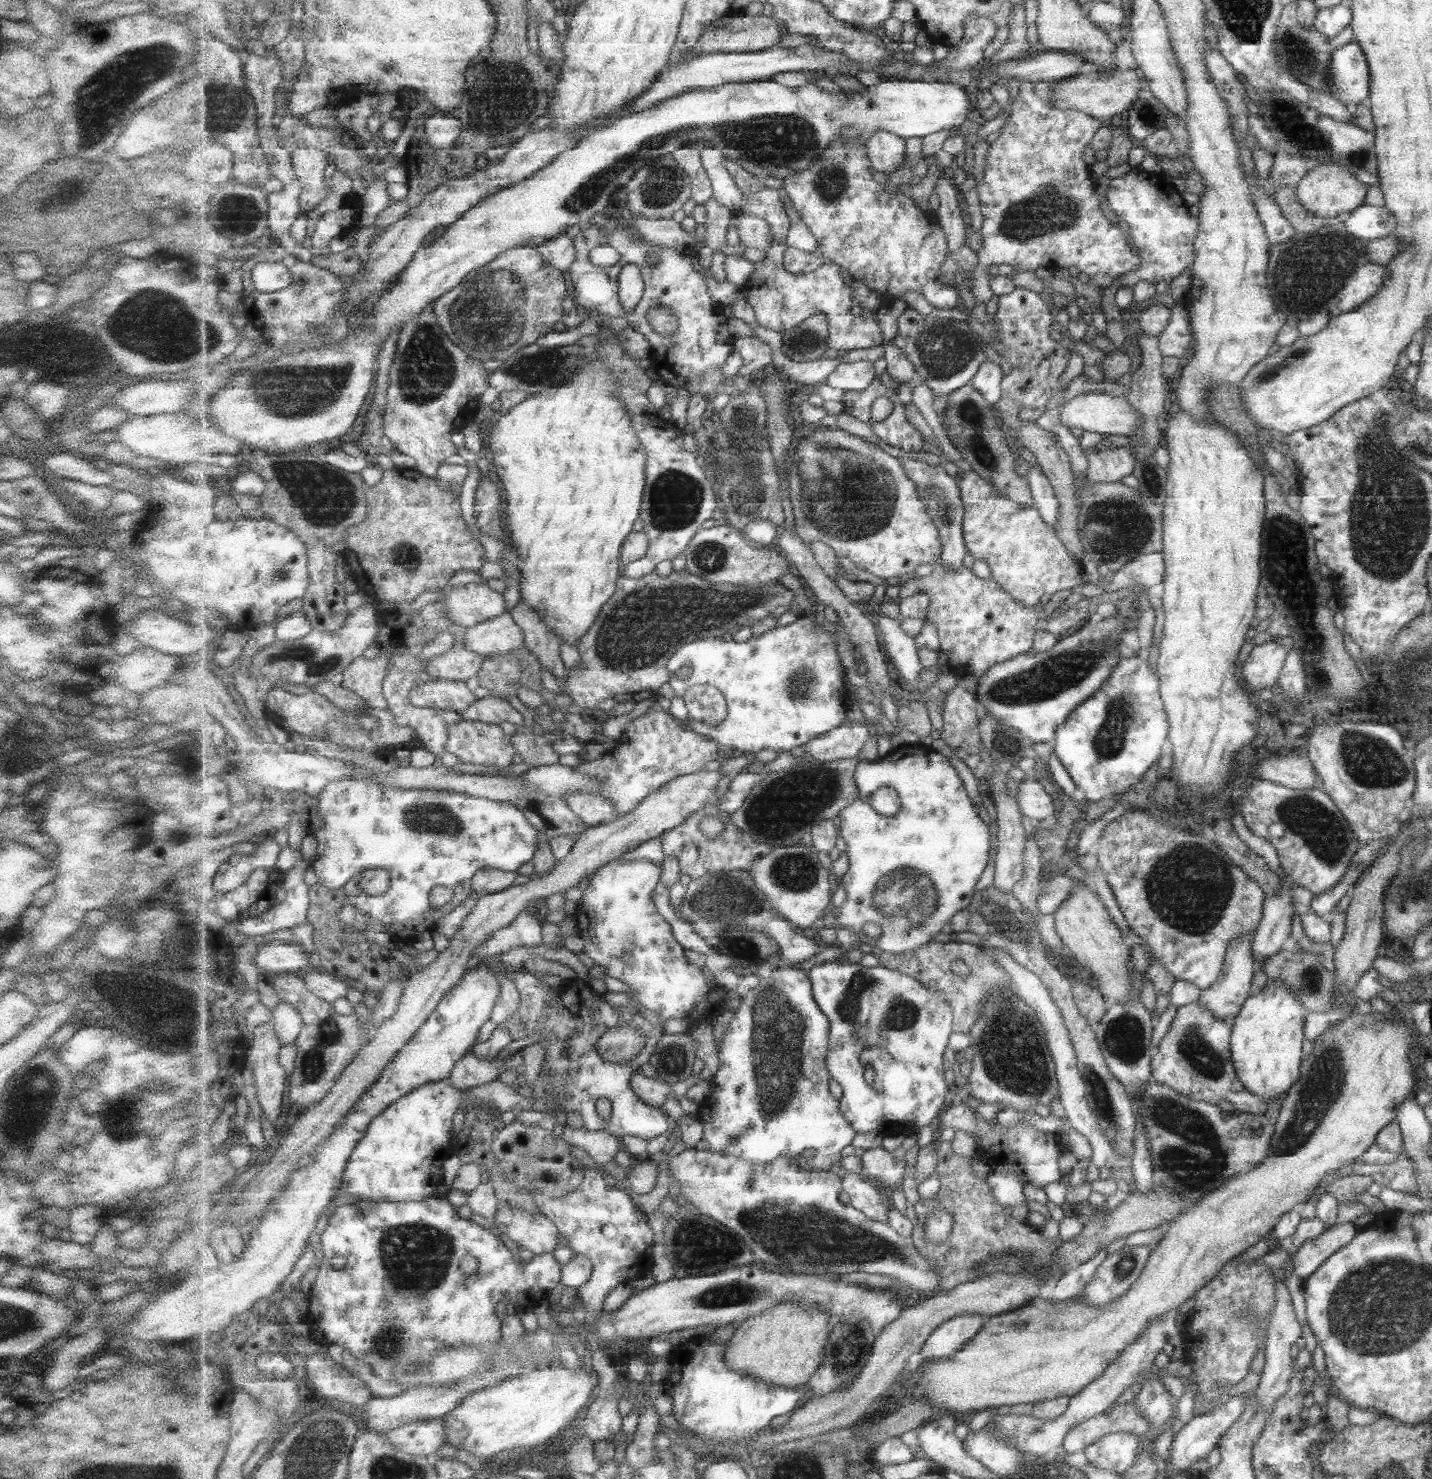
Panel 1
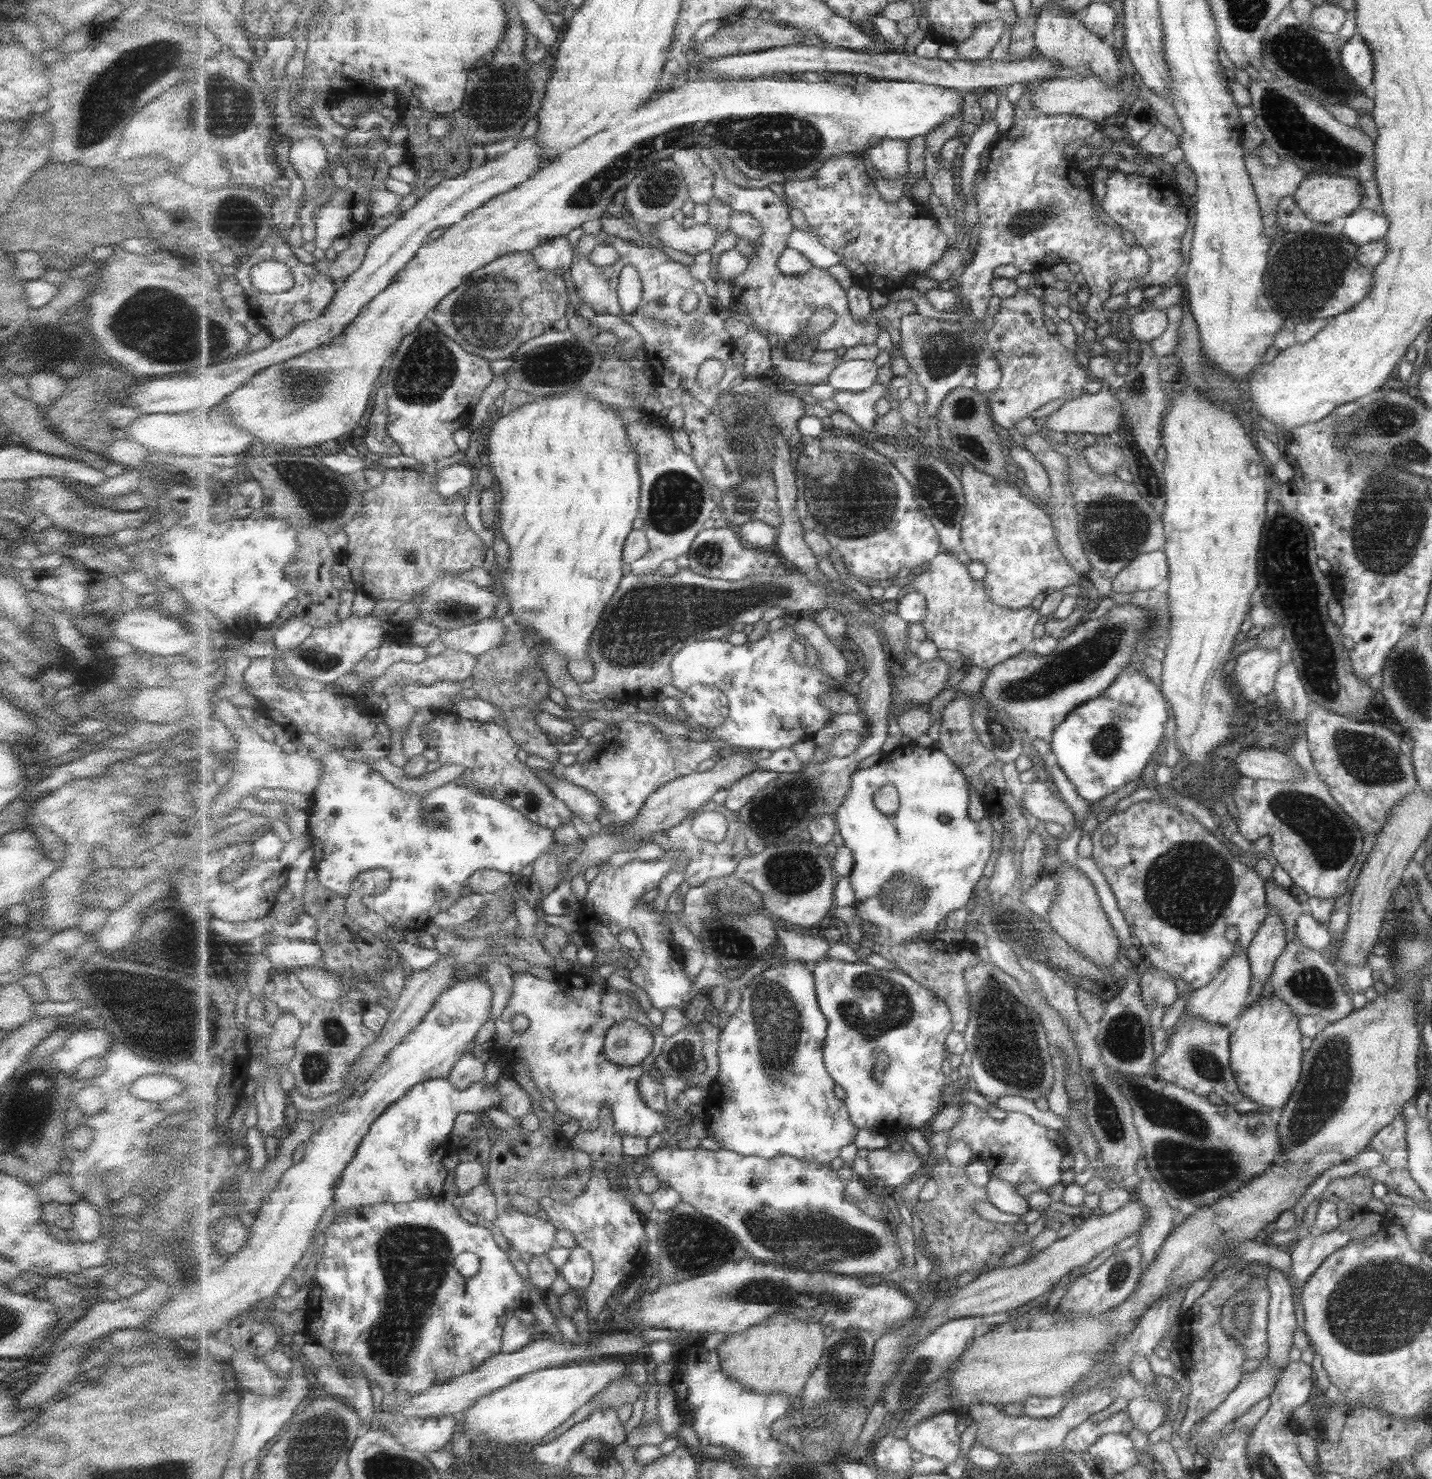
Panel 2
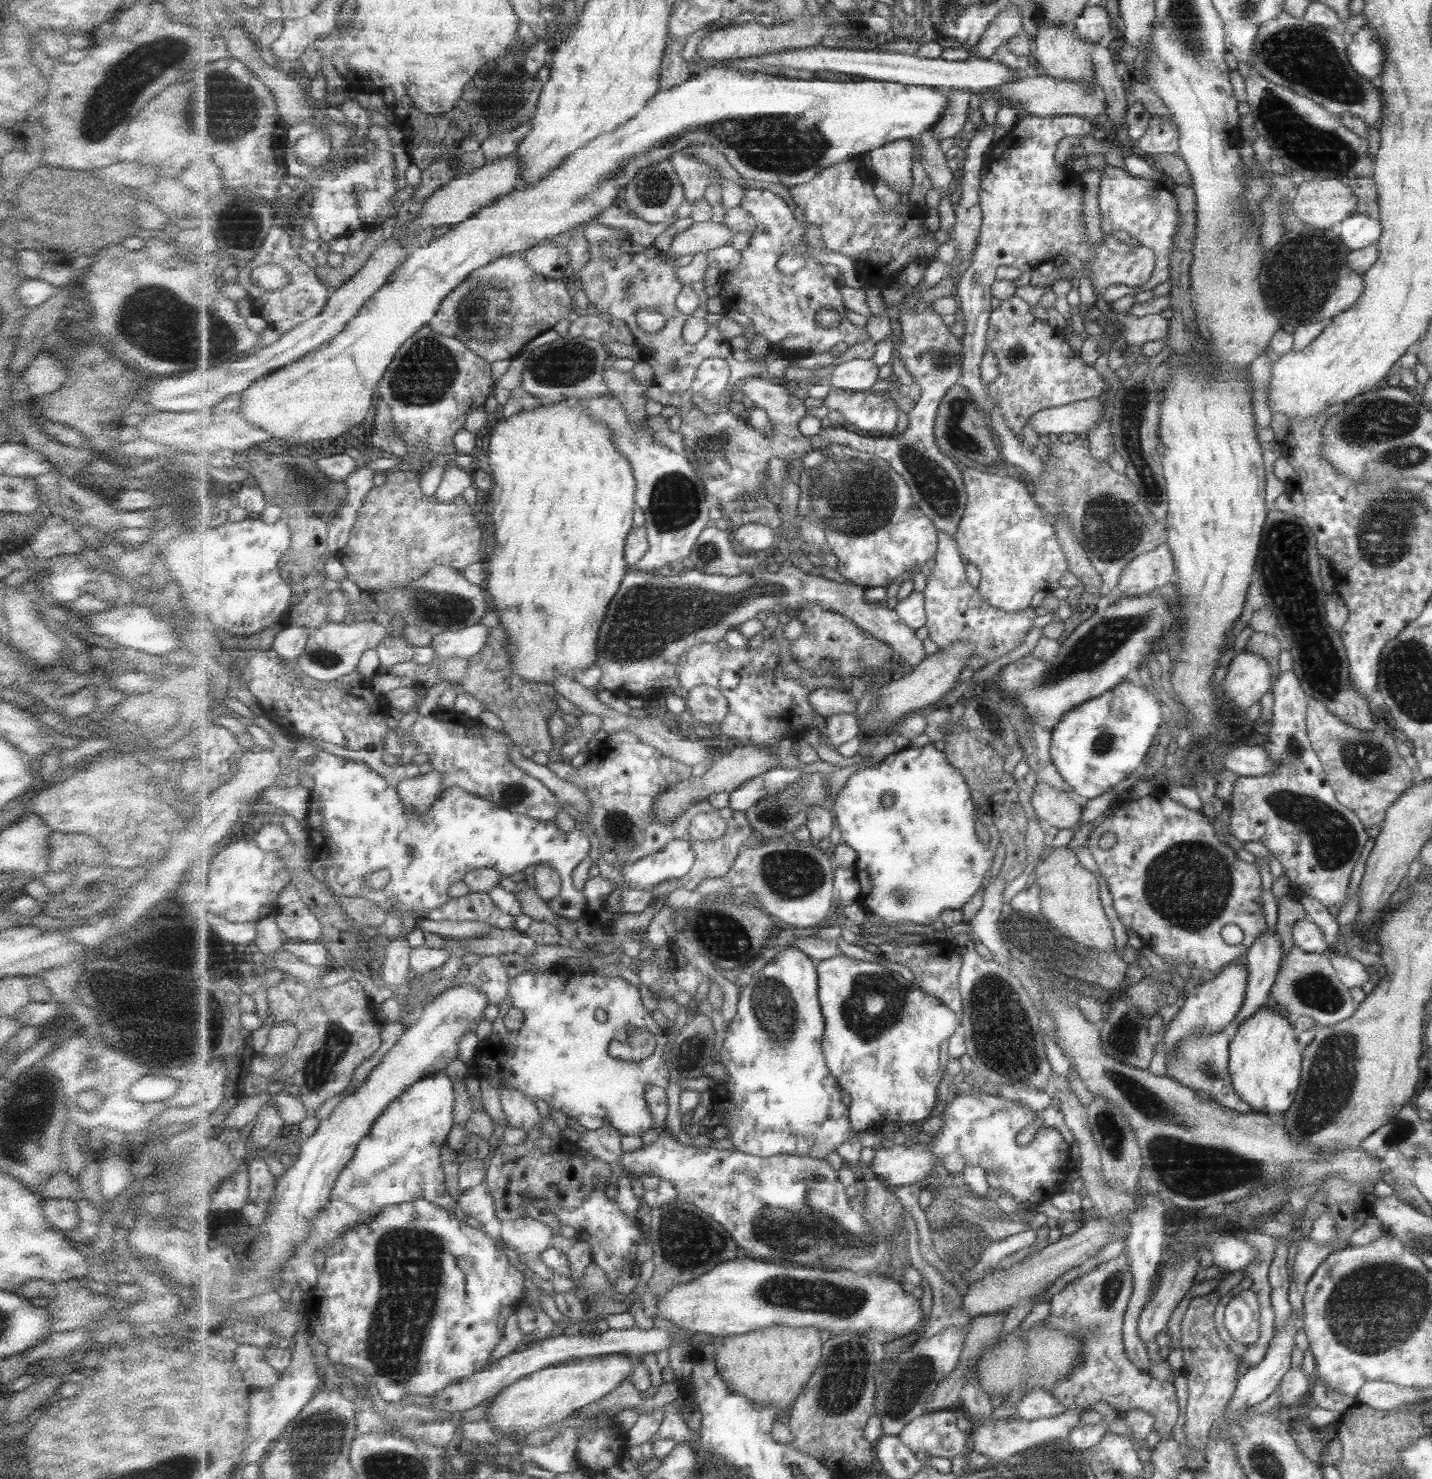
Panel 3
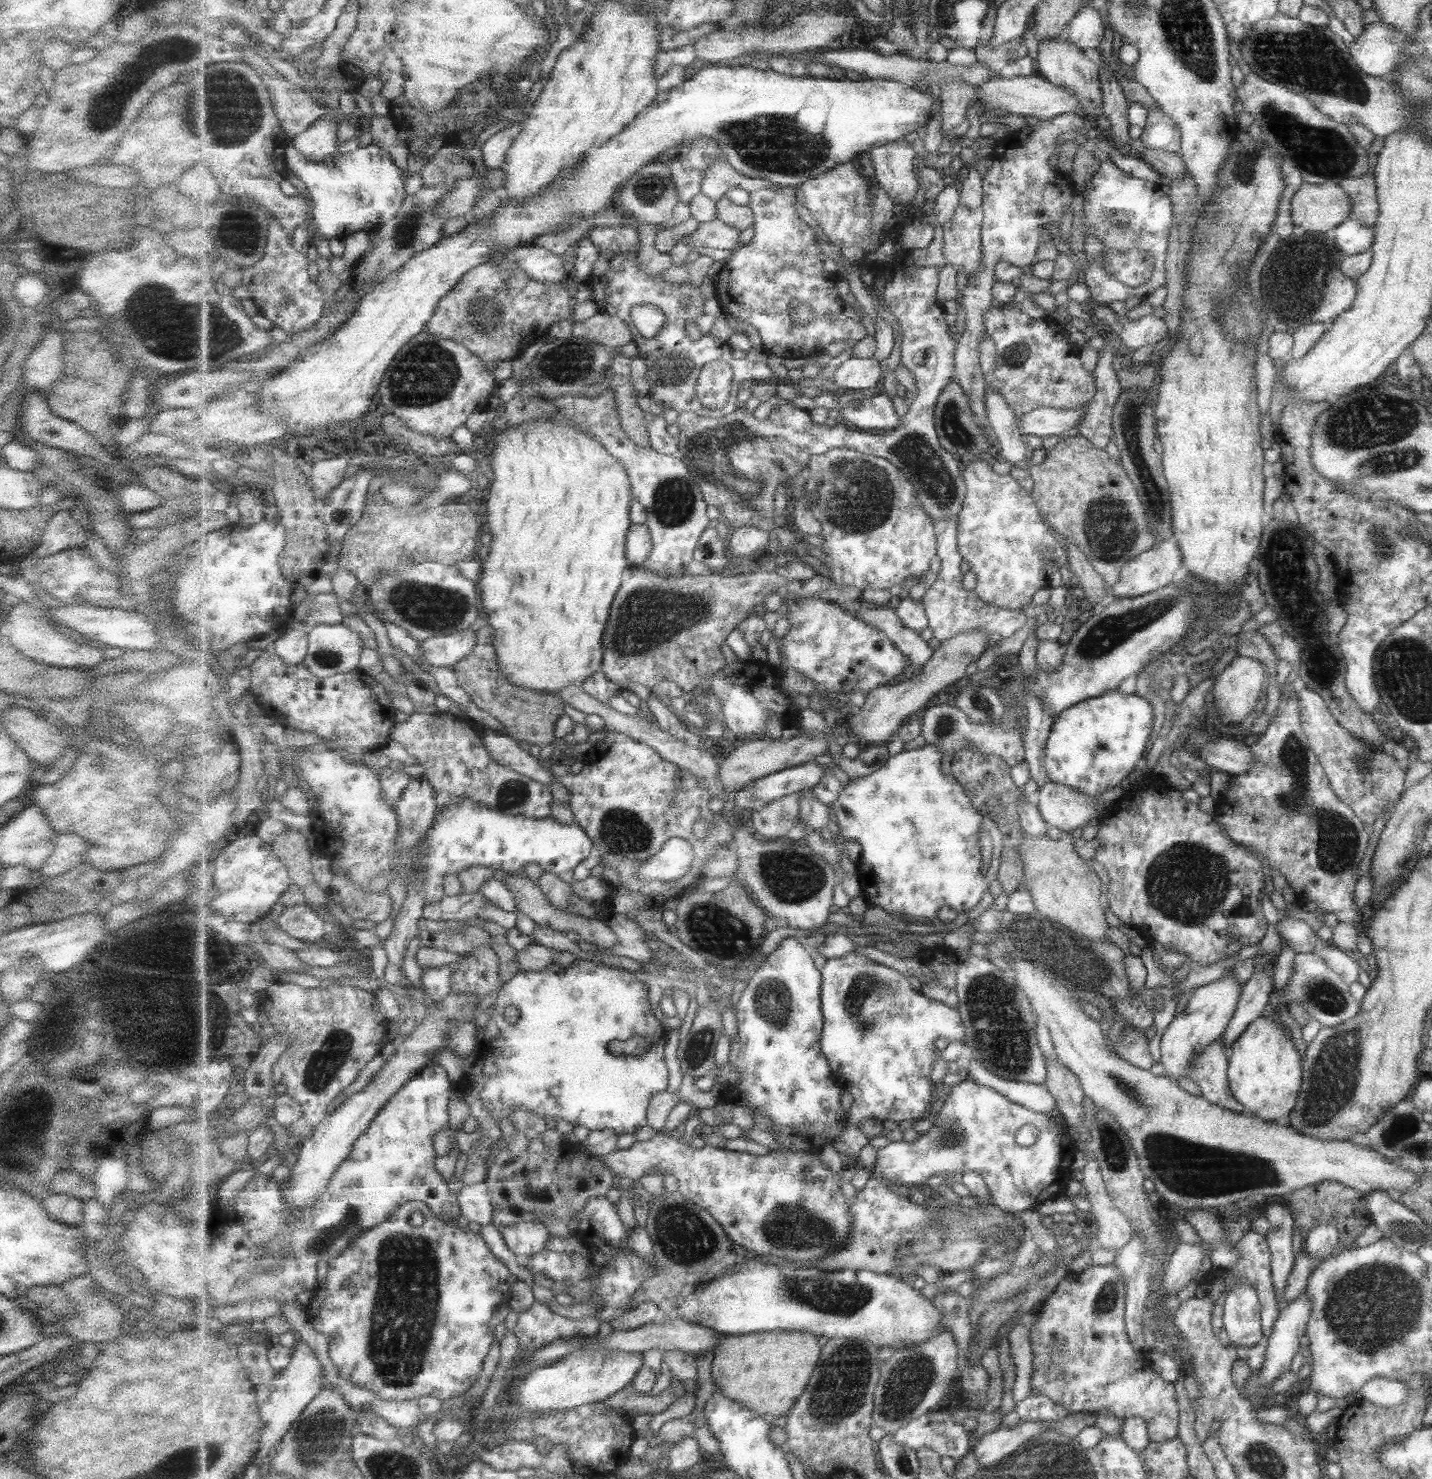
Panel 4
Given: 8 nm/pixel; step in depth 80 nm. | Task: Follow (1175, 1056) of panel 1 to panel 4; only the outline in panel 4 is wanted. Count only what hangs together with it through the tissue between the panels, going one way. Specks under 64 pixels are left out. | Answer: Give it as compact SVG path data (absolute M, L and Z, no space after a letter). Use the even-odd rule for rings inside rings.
M1222 1036L1194 1058L1186 1077L1199 1086L1201 1097L1225 1110L1244 1114L1244 1108L1235 1102L1226 1079L1227 1050L1222 1045Z

